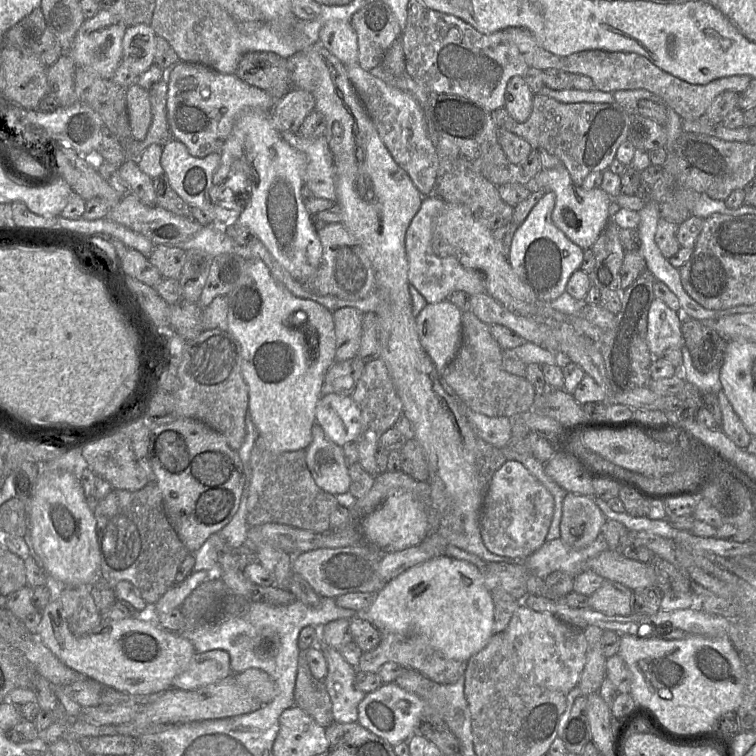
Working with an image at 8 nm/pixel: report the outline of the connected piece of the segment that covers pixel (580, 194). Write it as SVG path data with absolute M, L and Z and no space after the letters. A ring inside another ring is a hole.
M513 164L503 167L493 167L489 172L484 171L481 175L497 187L507 183L519 183L529 189L530 192L541 189L554 192L556 201L552 212L552 222L573 243L583 250L592 248L609 221L608 207L612 198L600 187L587 190L582 188L582 186L575 185L567 168L563 164L559 164L559 166L553 169L542 169L533 178L524 177L520 171L520 166Z

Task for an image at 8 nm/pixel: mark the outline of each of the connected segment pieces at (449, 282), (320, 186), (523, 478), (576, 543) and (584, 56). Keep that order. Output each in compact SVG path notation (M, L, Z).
M436 195L425 196L421 207L406 231L405 248L408 261L408 282L428 303L438 303L446 300L455 291L463 291L470 296L486 293L484 276L479 271L464 267L453 256L439 256L433 250L433 229L445 205L445 201Z
M283 132L282 138L307 157L304 185L318 198L336 202L333 156L325 136L309 139L300 133Z
M506 461L489 481L479 520L485 546L492 553L525 560L547 541L554 511L554 498L546 487L518 461Z
M568 492L562 505L560 539L570 547L585 548L598 538L606 520L594 497Z
M512 27L501 31L509 33L529 67L542 71L558 69L569 74L588 76L592 79L595 88L603 92L648 90L661 97L683 120L695 120L704 116L719 94L725 91L741 93L752 79L747 75L733 75L713 80L705 85L690 84L663 71L650 60L636 53L584 50L570 55L558 55L540 47L533 34L526 28Z

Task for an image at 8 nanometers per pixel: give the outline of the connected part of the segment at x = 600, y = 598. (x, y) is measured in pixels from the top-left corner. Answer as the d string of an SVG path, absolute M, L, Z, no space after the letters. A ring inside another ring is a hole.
M605 579L602 585L588 596L589 608L610 616L628 616L633 613L632 590L618 582Z

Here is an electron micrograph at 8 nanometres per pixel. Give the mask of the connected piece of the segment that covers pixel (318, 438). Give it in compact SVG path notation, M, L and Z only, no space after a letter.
M314 423L312 441L305 449L307 467L319 488L333 494L344 494L350 488L350 476L342 447L329 440Z

